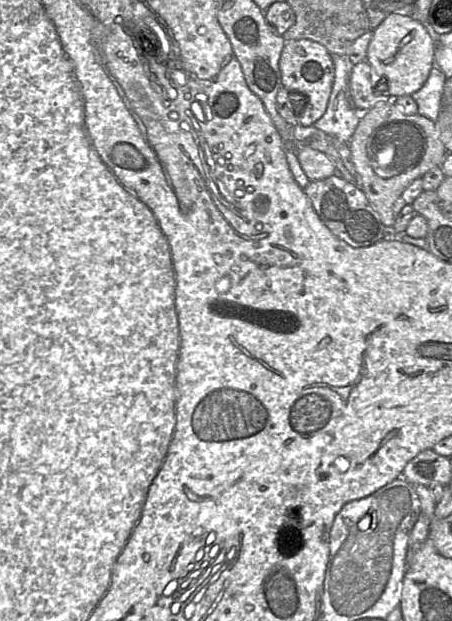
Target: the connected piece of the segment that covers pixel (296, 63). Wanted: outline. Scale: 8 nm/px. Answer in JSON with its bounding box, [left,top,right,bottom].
[279,40,335,126]

